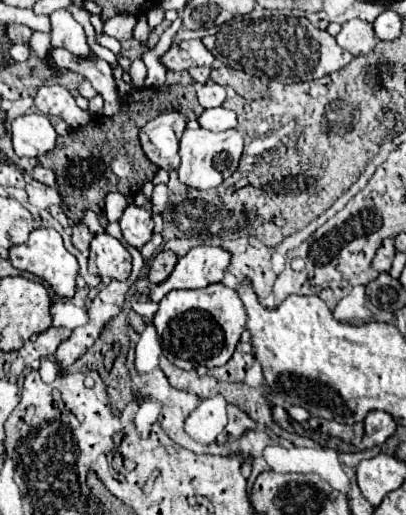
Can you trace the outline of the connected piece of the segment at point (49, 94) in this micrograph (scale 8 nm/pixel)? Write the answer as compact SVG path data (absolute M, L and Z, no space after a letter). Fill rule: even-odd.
M39 87L35 107L45 115L61 117L71 129L86 125L92 117L88 111L81 111L75 105L73 95L63 87Z

